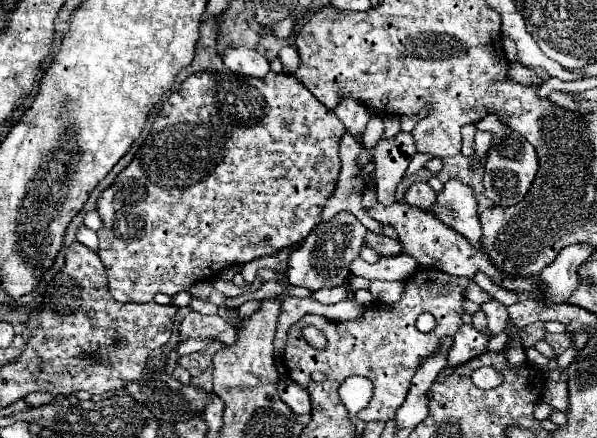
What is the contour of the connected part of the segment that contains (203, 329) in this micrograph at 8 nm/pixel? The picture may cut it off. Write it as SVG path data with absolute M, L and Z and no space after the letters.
M190 312L182 324L178 326L178 332L180 332L180 340L186 340L186 338L196 338L196 336L212 336L212 338L218 338L220 342L224 344L234 344L236 340L236 330L234 326L226 324L220 316L204 316L200 312Z

